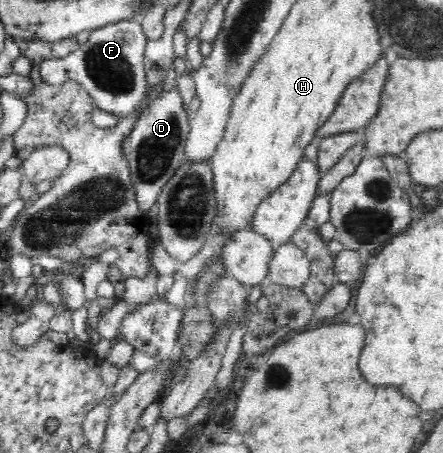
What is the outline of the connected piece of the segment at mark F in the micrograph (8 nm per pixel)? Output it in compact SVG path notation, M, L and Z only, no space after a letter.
M122 20L88 33L87 40L78 49L58 59L42 59L35 63L41 80L48 85L78 80L91 95L94 105L126 117L136 111L146 93L144 51L147 38L138 20Z

